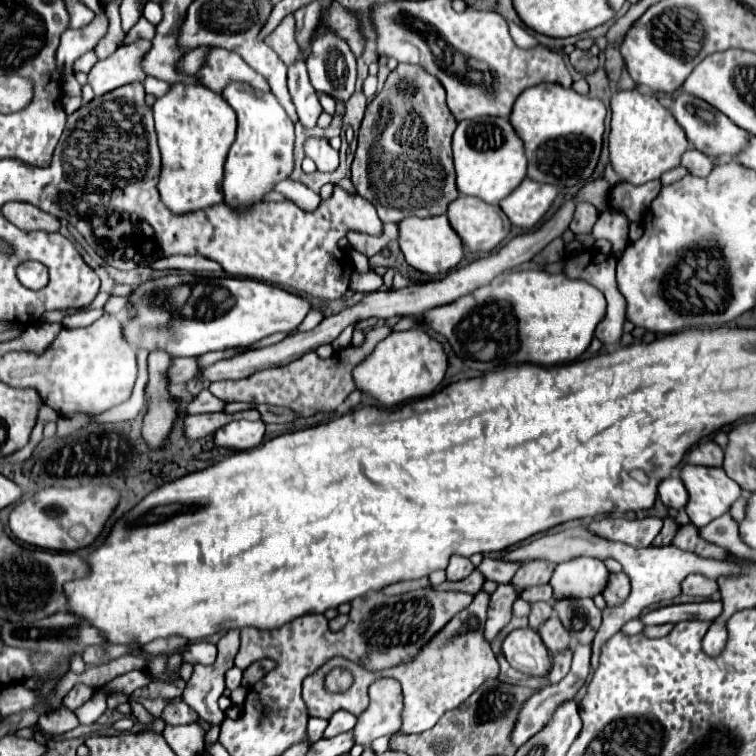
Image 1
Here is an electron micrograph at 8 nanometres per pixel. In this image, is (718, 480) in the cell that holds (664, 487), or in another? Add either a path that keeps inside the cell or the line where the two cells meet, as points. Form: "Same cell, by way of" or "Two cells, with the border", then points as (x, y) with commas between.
Two cells, with the border (677, 474), (681, 477), (681, 480), (683, 480), (683, 484), (685, 484), (685, 488), (689, 493), (688, 502), (684, 508)

